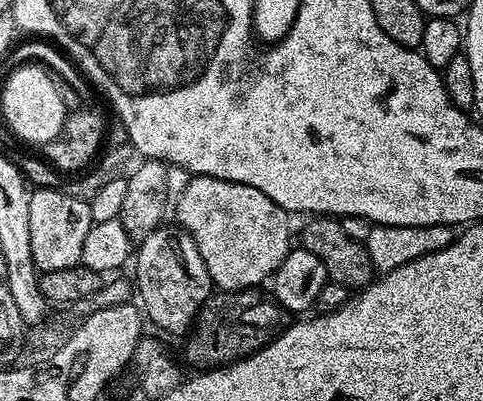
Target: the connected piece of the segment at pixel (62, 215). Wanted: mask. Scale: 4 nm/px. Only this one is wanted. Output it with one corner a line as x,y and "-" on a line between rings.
34,188
29,194
31,203
31,255
41,273
63,271
63,267
71,267
81,260
83,243
87,239
87,231
93,226
89,202
75,199
64,188

